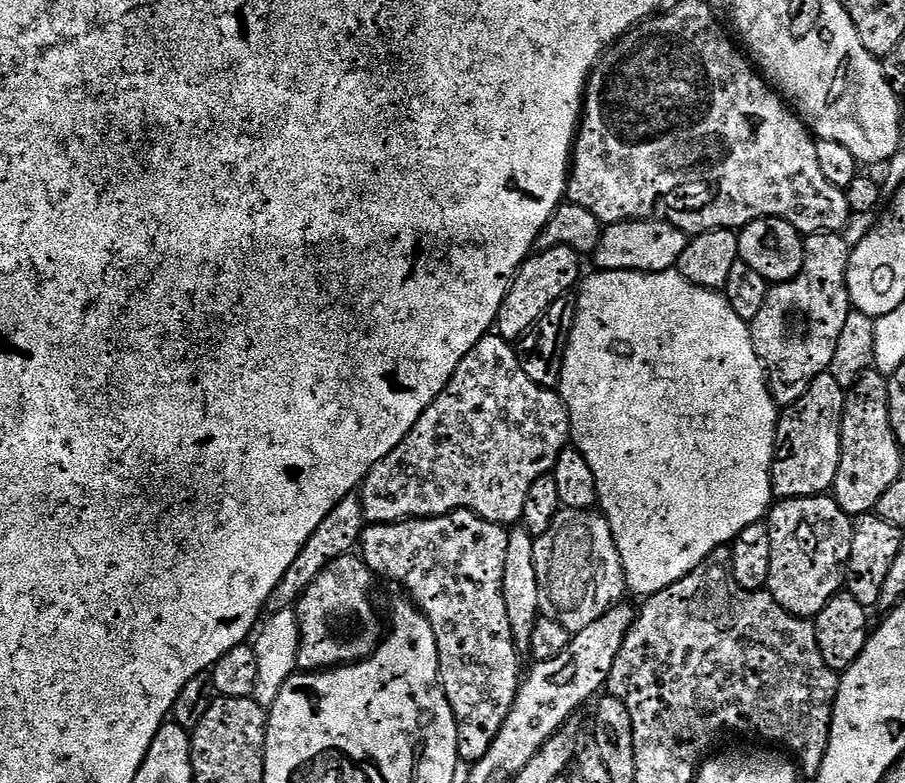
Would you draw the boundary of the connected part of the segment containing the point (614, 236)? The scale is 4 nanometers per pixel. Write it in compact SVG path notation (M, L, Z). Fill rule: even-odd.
M621 220L601 231L600 244L594 253L595 267L606 272L667 272L679 265L689 239L687 232L667 222Z

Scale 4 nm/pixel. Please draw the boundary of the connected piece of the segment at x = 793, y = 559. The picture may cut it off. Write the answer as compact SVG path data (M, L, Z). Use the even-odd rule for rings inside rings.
M832 502L824 512L824 520L796 520L792 532L796 536L780 536L772 540L770 574L766 589L791 615L819 617L823 608L833 603L832 595L841 591L852 545L853 517ZM803 532L812 532L812 540L803 540Z

